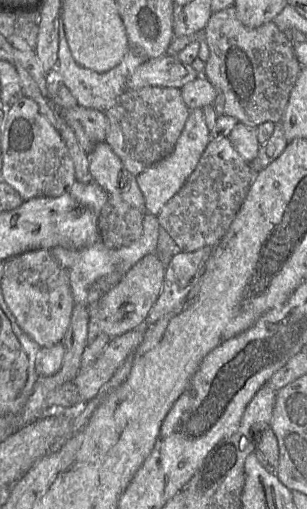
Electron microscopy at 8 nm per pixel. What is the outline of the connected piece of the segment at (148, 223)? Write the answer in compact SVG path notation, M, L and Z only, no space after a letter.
M147 213L143 220L143 231L140 238L122 248L110 249L99 241L90 247L76 250L63 247L48 249L68 272L74 304L87 305L90 288L109 273L116 271L125 275L143 257L156 253L159 228L157 216Z

